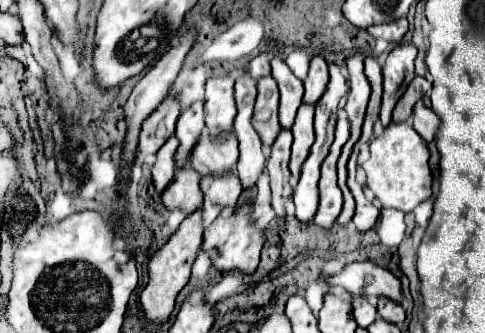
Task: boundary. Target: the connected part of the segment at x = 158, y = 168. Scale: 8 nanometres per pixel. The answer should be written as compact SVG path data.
M170 137L162 147L160 151L156 153L156 163L152 167L152 179L154 179L154 187L158 193L164 191L164 187L172 181L174 177L174 171L176 171L176 149L178 149L180 141L176 137Z

